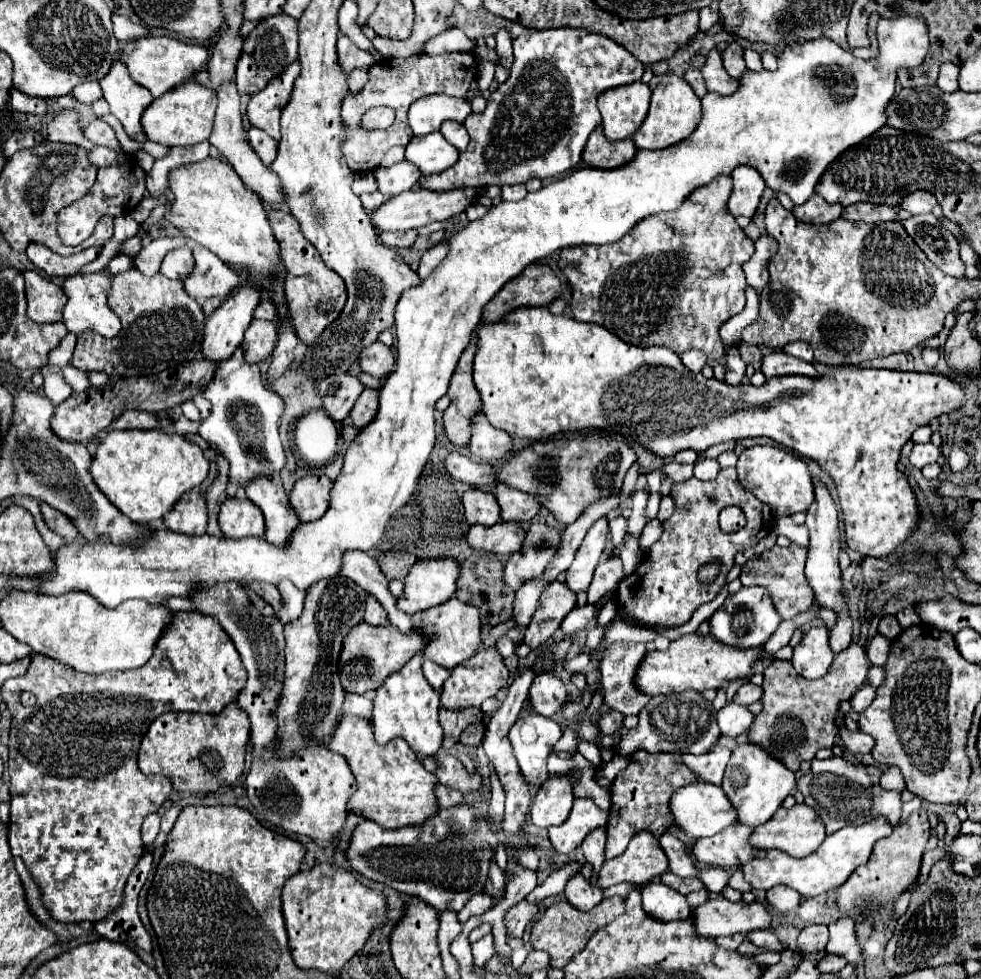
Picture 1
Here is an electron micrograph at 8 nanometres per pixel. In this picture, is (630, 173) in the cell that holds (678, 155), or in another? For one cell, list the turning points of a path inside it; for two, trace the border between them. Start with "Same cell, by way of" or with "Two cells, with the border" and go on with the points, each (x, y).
Same cell, by way of (635, 177)

